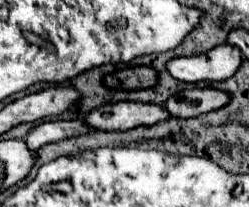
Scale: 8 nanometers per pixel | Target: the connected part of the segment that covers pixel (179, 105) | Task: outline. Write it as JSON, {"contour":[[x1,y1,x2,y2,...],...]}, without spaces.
{"contour":[[185,89,169,97,169,101,165,101,163,107,169,111,171,117,189,119,221,109,223,105,227,105,227,101,229,95,217,89]]}

